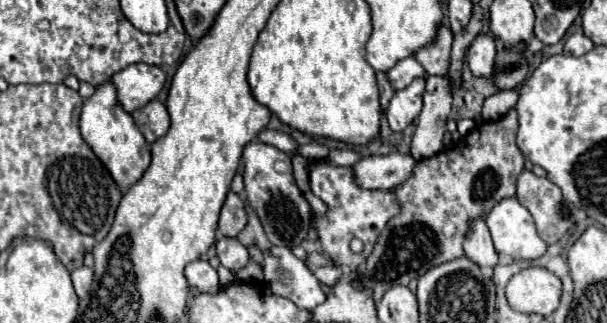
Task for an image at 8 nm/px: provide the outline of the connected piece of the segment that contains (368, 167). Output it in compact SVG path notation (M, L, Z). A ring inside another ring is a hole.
M388 154L362 158L352 166L354 180L364 190L394 190L414 168L416 160L410 154Z

